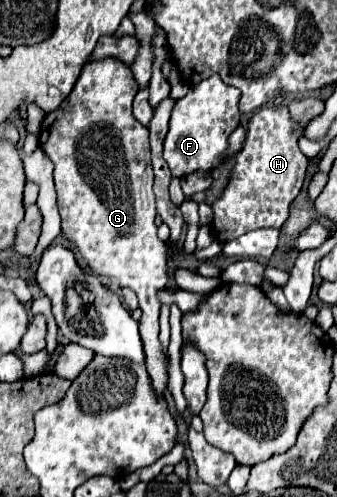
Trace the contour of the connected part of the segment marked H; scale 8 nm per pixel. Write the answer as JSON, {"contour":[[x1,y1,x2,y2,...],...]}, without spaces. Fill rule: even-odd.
{"contour":[[263,106,247,122,243,150,235,156,235,166,223,194,213,202,211,232,221,244,243,236,245,232,283,224,289,206,297,198,307,170,307,156,297,146,297,132,291,126,287,106]]}

